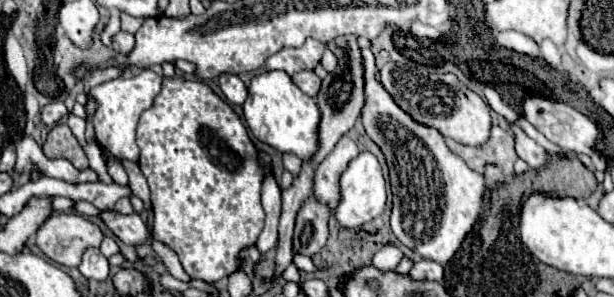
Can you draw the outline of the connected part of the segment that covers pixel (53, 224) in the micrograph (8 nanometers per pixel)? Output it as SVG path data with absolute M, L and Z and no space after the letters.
M55 214L43 222L43 226L37 230L37 246L57 264L63 266L79 266L81 254L89 246L99 246L103 240L103 232L97 224L87 220L81 214Z

